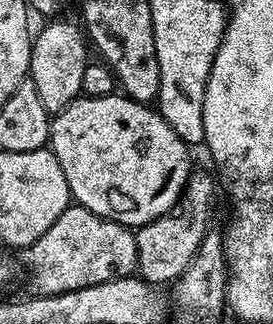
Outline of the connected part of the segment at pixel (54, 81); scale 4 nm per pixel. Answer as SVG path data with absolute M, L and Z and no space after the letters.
M50 20L42 31L37 31L36 37L33 39L30 47L30 73L28 77L36 84L36 92L43 102L44 108L50 115L61 112L64 108L68 108L68 104L72 104L75 98L82 94L82 85L84 84L84 68L88 64L86 58L86 46L88 50L88 38L84 33L83 27L77 21L74 22L54 22L58 20Z

